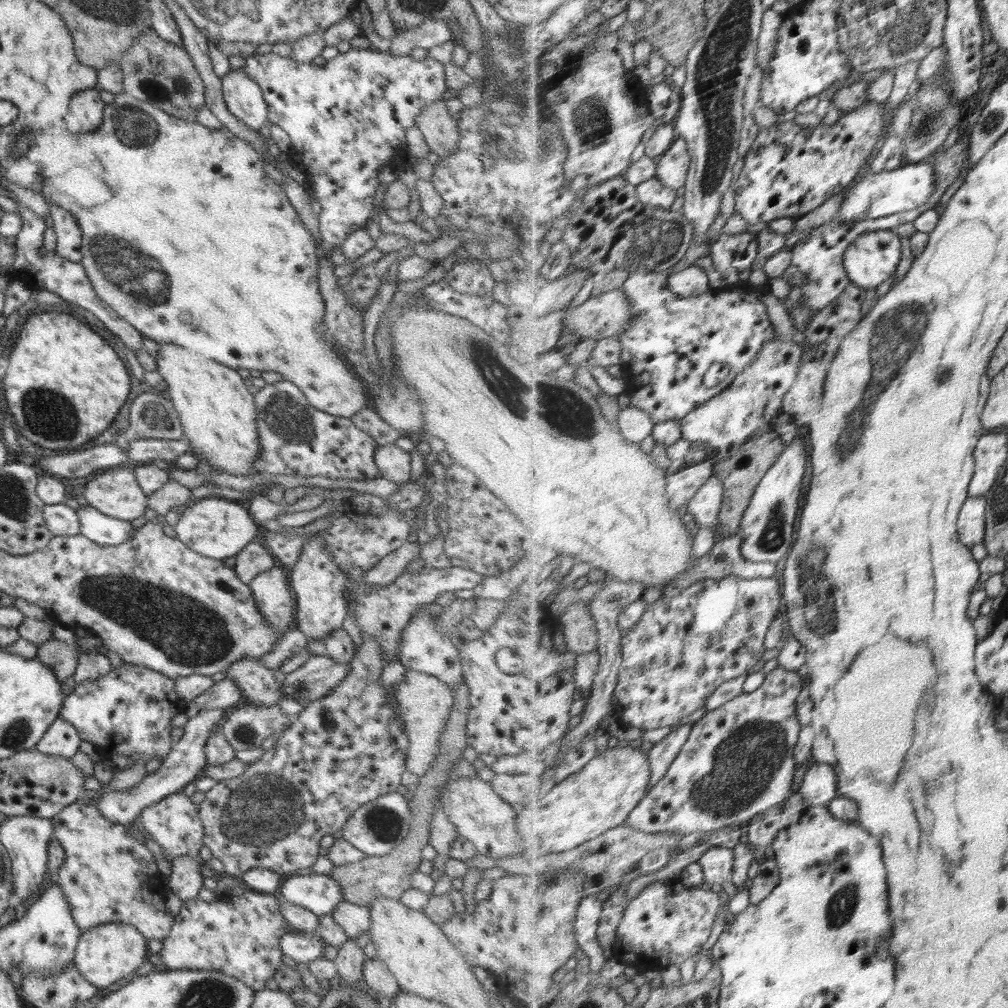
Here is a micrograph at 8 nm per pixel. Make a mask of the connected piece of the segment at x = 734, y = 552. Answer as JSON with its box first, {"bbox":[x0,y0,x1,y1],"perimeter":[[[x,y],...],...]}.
{"bbox":[662,532,778,600],"perimeter":[[[740,532],[737,534],[729,534],[729,536],[720,536],[720,539],[718,539],[710,554],[700,557],[694,568],[688,572],[683,572],[673,585],[664,589],[664,594],[662,595],[663,600],[676,598],[676,596],[682,594],[684,590],[692,587],[694,584],[700,582],[700,580],[706,581],[710,578],[724,578],[725,576],[730,576],[732,574],[748,579],[775,577],[776,574],[778,574],[778,564],[776,562],[754,562],[748,560],[743,555],[743,539]]]}

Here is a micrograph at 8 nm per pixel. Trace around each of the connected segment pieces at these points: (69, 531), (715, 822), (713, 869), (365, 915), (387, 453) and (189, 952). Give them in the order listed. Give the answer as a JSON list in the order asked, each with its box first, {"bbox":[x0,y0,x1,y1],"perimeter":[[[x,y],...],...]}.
[{"bbox":[43,502,80,537],"perimeter":[[[66,502],[43,505],[43,519],[54,537],[80,534],[77,510],[66,505]]]},{"bbox":[625,667,805,834],"perimeter":[[[778,667],[768,673],[763,685],[753,692],[747,692],[734,698],[730,702],[724,704],[716,710],[708,710],[695,725],[693,734],[690,735],[690,741],[686,743],[680,756],[674,761],[670,767],[669,773],[657,784],[653,789],[649,789],[649,793],[644,797],[637,809],[628,817],[625,822],[628,826],[633,826],[642,832],[656,833],[672,833],[672,834],[694,834],[697,832],[710,832],[722,830],[728,826],[744,826],[750,824],[759,814],[766,813],[778,805],[786,805],[794,795],[794,780],[796,780],[796,772],[798,772],[799,764],[797,763],[797,746],[801,738],[802,724],[798,714],[798,699],[801,696],[805,682],[800,676],[799,670],[787,670],[784,667]]]},{"bbox":[700,847,737,884],"perimeter":[[[712,847],[700,860],[704,867],[705,884],[724,884],[733,881],[737,851],[733,848]]]},{"bbox":[331,900,371,939],"perimeter":[[[343,900],[331,912],[334,920],[344,929],[350,939],[357,939],[360,934],[369,932],[371,927],[370,911],[367,905],[358,906]]]},{"bbox":[374,444,410,482],"perimeter":[[[395,444],[379,446],[374,453],[379,476],[390,482],[410,481],[410,453]]]},{"bbox":[161,888,289,992],"perimeter":[[[248,888],[242,895],[218,897],[214,902],[198,898],[182,901],[182,908],[173,916],[170,932],[163,938],[161,962],[170,970],[211,970],[245,982],[254,992],[266,989],[266,980],[282,966],[281,936],[287,933],[289,924],[279,910],[278,895],[259,893]]]}]

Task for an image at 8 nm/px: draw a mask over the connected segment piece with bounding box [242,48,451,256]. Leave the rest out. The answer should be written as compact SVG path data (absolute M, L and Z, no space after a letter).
M353 48L344 53L338 53L336 58L326 61L326 64L322 66L313 66L312 63L305 63L297 61L296 59L282 58L274 53L267 54L253 54L247 58L244 58L245 65L242 70L253 81L257 82L257 85L262 89L264 102L268 106L268 119L272 125L280 126L280 128L286 132L290 137L291 145L290 149L286 153L289 158L289 162L292 166L306 176L306 186L316 192L322 211L317 215L319 224L319 233L322 234L322 249L324 255L330 256L332 249L340 247L351 232L362 229L367 224L367 220L374 214L374 194L380 184L378 183L378 174L382 172L384 166L392 166L394 170L402 171L408 168L408 151L406 143L406 130L409 130L411 126L415 126L418 115L422 113L422 105L428 105L439 98L446 98L451 94L450 90L446 86L444 65L430 56L426 56L422 60L412 59L410 54L406 56L393 56L390 52L375 51L373 48Z

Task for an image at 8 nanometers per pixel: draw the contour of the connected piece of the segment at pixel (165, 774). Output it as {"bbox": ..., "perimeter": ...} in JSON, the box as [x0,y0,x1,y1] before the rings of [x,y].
{"bbox":[94,707,229,825],"perimeter":[[[224,707],[204,709],[193,718],[190,718],[184,728],[182,728],[184,732],[182,738],[178,742],[171,741],[170,752],[167,754],[167,758],[161,761],[161,766],[158,770],[151,774],[147,773],[140,782],[137,782],[134,788],[111,790],[110,792],[99,794],[100,798],[96,800],[98,803],[94,805],[99,810],[99,813],[102,813],[108,821],[113,822],[115,825],[130,824],[147,806],[160,802],[169,794],[179,792],[187,784],[195,781],[207,765],[205,746],[210,737],[210,731],[216,725],[222,723],[229,710]]]}

